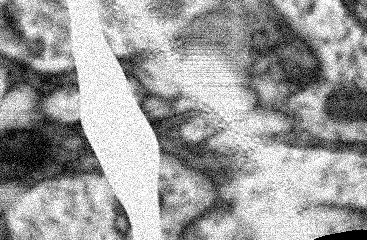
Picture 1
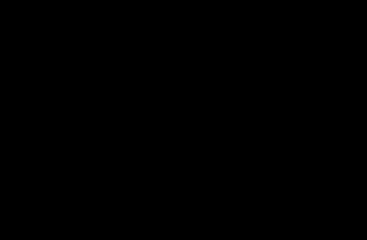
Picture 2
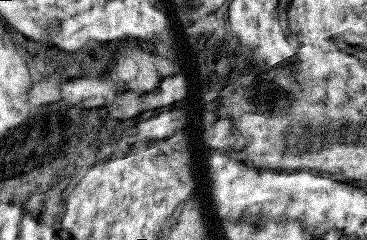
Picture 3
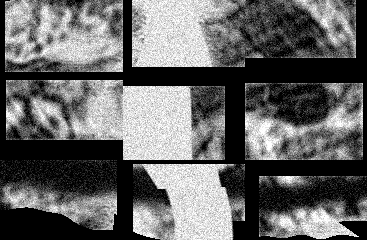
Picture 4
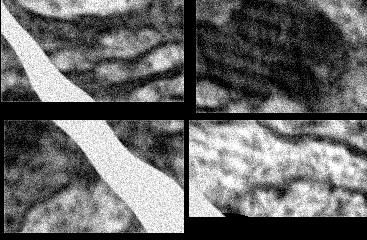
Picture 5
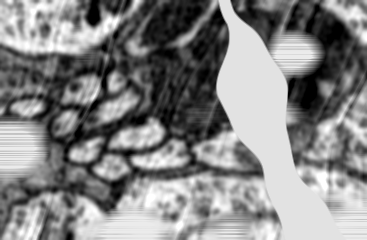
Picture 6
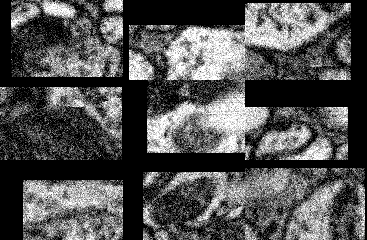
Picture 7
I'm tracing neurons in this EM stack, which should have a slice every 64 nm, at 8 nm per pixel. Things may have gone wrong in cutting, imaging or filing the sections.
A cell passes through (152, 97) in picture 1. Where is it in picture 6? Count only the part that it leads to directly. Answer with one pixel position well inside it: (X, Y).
(66, 123)

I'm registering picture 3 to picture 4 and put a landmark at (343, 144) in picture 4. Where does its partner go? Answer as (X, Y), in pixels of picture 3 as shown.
(328, 135)

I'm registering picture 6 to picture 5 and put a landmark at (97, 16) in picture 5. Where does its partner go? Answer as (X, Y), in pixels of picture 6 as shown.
(75, 55)

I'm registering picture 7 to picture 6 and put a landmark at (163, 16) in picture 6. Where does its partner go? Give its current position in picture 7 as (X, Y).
(182, 196)

